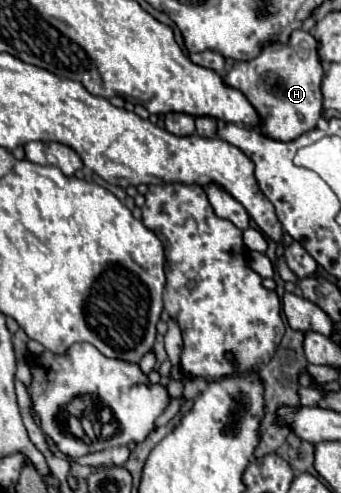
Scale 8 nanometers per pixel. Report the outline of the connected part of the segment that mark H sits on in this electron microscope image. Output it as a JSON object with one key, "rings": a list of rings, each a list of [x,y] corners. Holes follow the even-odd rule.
{"rings":[[[294,30],[288,44],[268,44],[262,52],[246,62],[236,62],[226,74],[224,82],[250,100],[262,120],[262,132],[274,136],[274,140],[294,140],[308,130],[312,130],[322,116],[322,64],[316,52],[316,40],[304,32]],[[268,80],[274,80],[272,84]]]}

